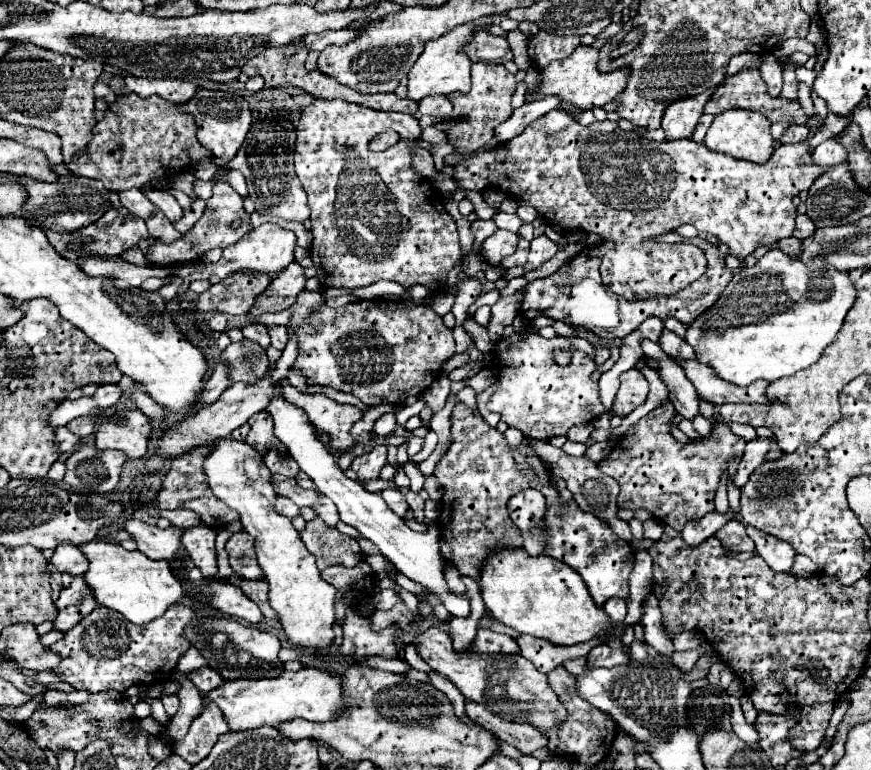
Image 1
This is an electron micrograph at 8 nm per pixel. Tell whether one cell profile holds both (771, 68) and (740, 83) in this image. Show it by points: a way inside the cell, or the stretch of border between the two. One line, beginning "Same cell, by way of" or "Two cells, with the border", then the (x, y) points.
Two cells, with the border (759, 69), (761, 78), (763, 79), (763, 82), (765, 82), (765, 84), (767, 85), (767, 92), (773, 98), (779, 97)

